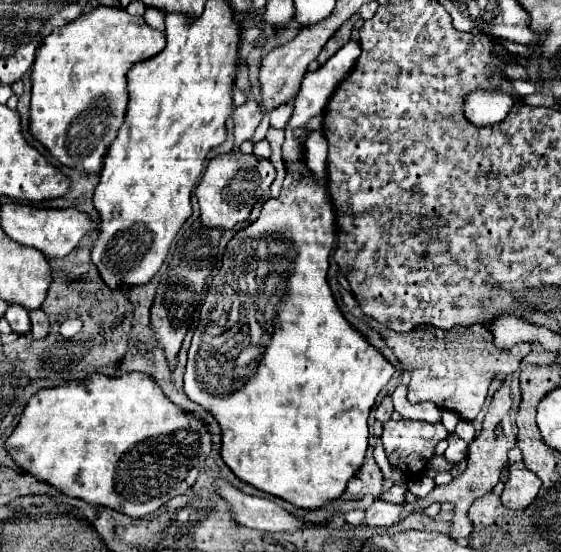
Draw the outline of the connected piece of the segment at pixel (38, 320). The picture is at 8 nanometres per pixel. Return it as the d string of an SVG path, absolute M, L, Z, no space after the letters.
M32 310L30 312L30 320L32 320L32 332L30 332L30 336L34 340L40 340L40 338L48 336L50 324L48 324L48 318L46 318L46 314L42 310Z

